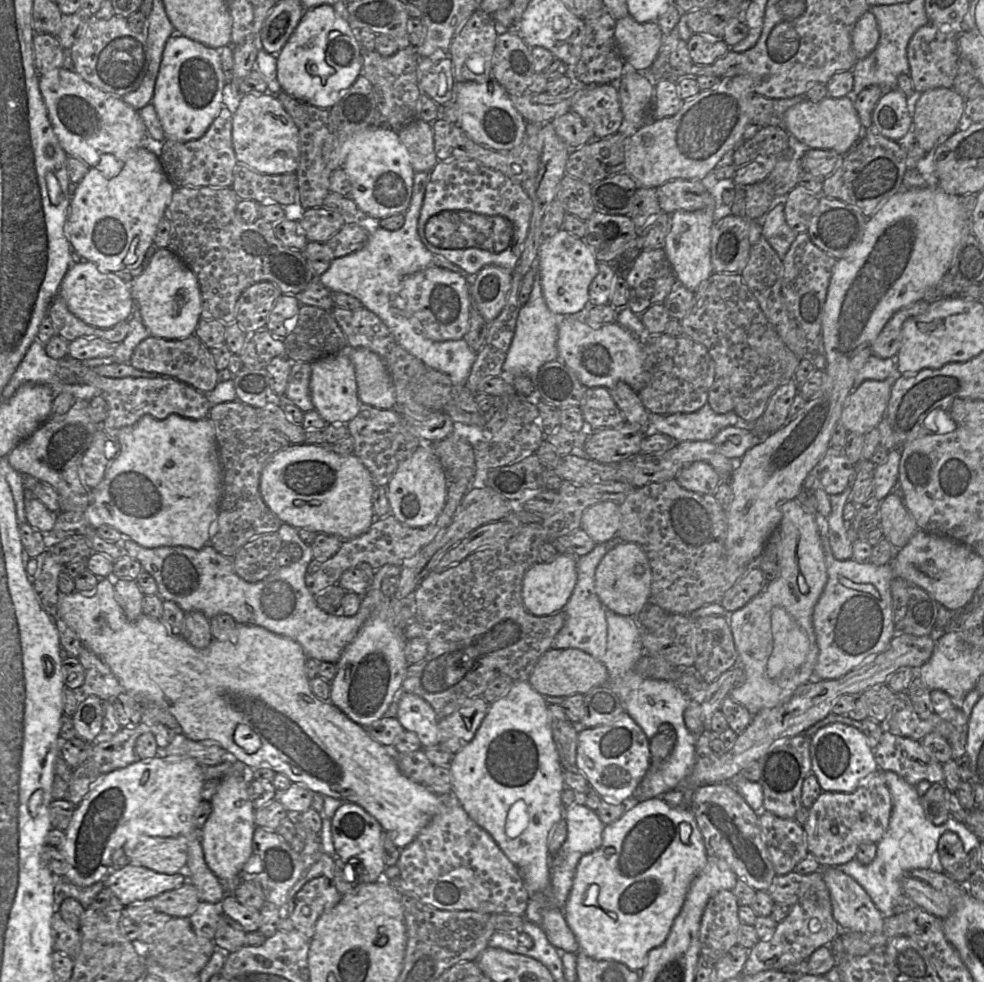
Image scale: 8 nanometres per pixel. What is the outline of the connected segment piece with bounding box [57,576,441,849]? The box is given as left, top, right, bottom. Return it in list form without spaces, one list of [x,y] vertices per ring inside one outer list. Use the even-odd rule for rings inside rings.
[[[113,576],[100,578],[96,586],[96,593],[91,598],[84,597],[81,592],[77,591],[70,594],[63,594],[58,591],[57,615],[76,632],[84,648],[98,656],[110,668],[112,673],[118,678],[124,691],[132,696],[144,696],[174,716],[179,723],[179,731],[171,731],[171,729],[163,724],[151,725],[152,733],[155,735],[157,745],[160,749],[165,748],[177,733],[183,733],[185,736],[194,741],[211,740],[217,742],[228,752],[229,757],[243,762],[252,769],[269,768],[275,773],[285,775],[292,783],[304,785],[314,792],[314,794],[329,796],[338,800],[360,805],[379,822],[384,832],[389,835],[393,844],[399,849],[403,849],[413,842],[421,830],[425,828],[432,818],[441,811],[441,796],[430,791],[425,785],[413,782],[404,776],[400,772],[396,761],[387,752],[386,747],[374,741],[368,735],[366,728],[352,721],[330,701],[321,701],[314,695],[310,689],[310,680],[307,677],[305,670],[308,657],[298,642],[291,638],[275,634],[259,626],[237,624],[233,630],[233,635],[228,641],[212,639],[212,642],[207,648],[196,649],[191,646],[184,637],[173,636],[168,627],[161,620],[152,619],[145,614],[142,614],[134,621],[127,620],[120,604],[115,599],[113,578]],[[240,724],[249,726],[259,736],[261,747],[256,752],[247,753],[235,742],[234,734]]]

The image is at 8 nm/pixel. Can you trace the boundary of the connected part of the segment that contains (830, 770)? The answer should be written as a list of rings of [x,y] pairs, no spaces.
[[[840,722],[820,728],[810,738],[810,756],[812,774],[824,792],[851,793],[861,780],[879,769],[864,733]]]

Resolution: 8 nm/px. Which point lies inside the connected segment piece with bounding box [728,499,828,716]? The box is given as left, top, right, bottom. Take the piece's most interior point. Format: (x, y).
(773, 633)

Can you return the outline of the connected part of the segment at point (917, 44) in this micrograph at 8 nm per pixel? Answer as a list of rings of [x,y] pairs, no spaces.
[[[932,23],[920,27],[913,34],[907,47],[907,59],[914,91],[922,94],[936,88],[953,88],[960,57],[959,34],[944,33]]]

